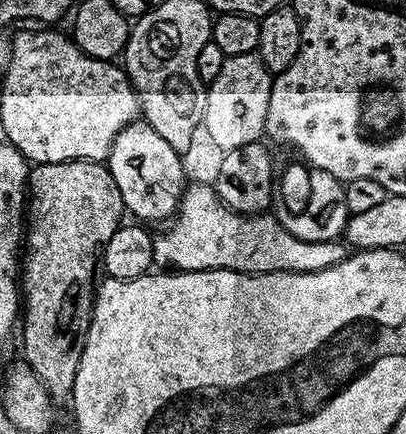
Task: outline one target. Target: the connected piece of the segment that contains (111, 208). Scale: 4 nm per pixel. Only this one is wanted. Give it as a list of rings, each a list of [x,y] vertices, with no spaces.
[[[74,159],[73,161],[61,161],[60,163],[37,163],[30,168],[27,176],[27,191],[29,192],[29,214],[26,216],[26,231],[25,231],[25,250],[21,255],[21,331],[23,327],[23,357],[22,359],[26,366],[31,368],[31,371],[39,378],[44,385],[47,386],[47,393],[51,396],[52,400],[59,401],[59,399],[66,400],[70,396],[75,378],[77,377],[77,365],[81,365],[81,353],[85,353],[85,337],[89,337],[89,325],[93,317],[93,305],[95,304],[95,293],[97,290],[97,278],[95,279],[95,270],[98,272],[101,267],[101,256],[103,253],[103,246],[109,241],[109,237],[113,237],[113,233],[124,222],[123,215],[125,216],[125,208],[123,205],[123,198],[121,197],[121,189],[117,189],[117,181],[113,181],[110,171],[102,162],[94,159]]]

